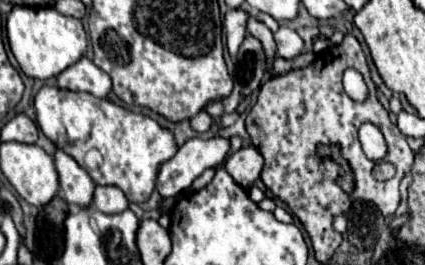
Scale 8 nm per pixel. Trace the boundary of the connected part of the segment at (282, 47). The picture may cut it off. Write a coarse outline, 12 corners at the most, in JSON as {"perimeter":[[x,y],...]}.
{"perimeter":[[281,26],[275,32],[277,56],[297,58],[303,50],[301,36]]}

